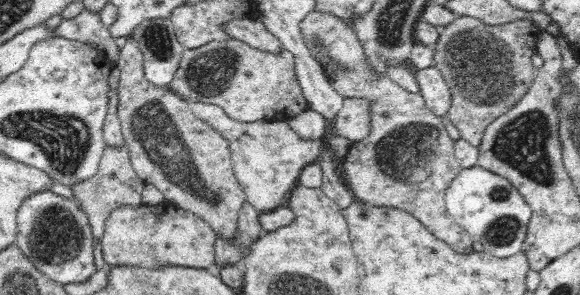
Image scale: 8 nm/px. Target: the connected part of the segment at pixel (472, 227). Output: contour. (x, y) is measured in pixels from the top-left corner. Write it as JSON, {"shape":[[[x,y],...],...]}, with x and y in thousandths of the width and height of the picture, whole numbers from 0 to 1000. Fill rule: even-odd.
{"shape":[[[826,559],[797,569],[771,634],[766,681],[769,715],[798,780],[810,793],[816,817],[833,831],[834,851],[860,875],[874,875],[902,847],[917,705],[902,671],[902,661],[872,603]]]}

